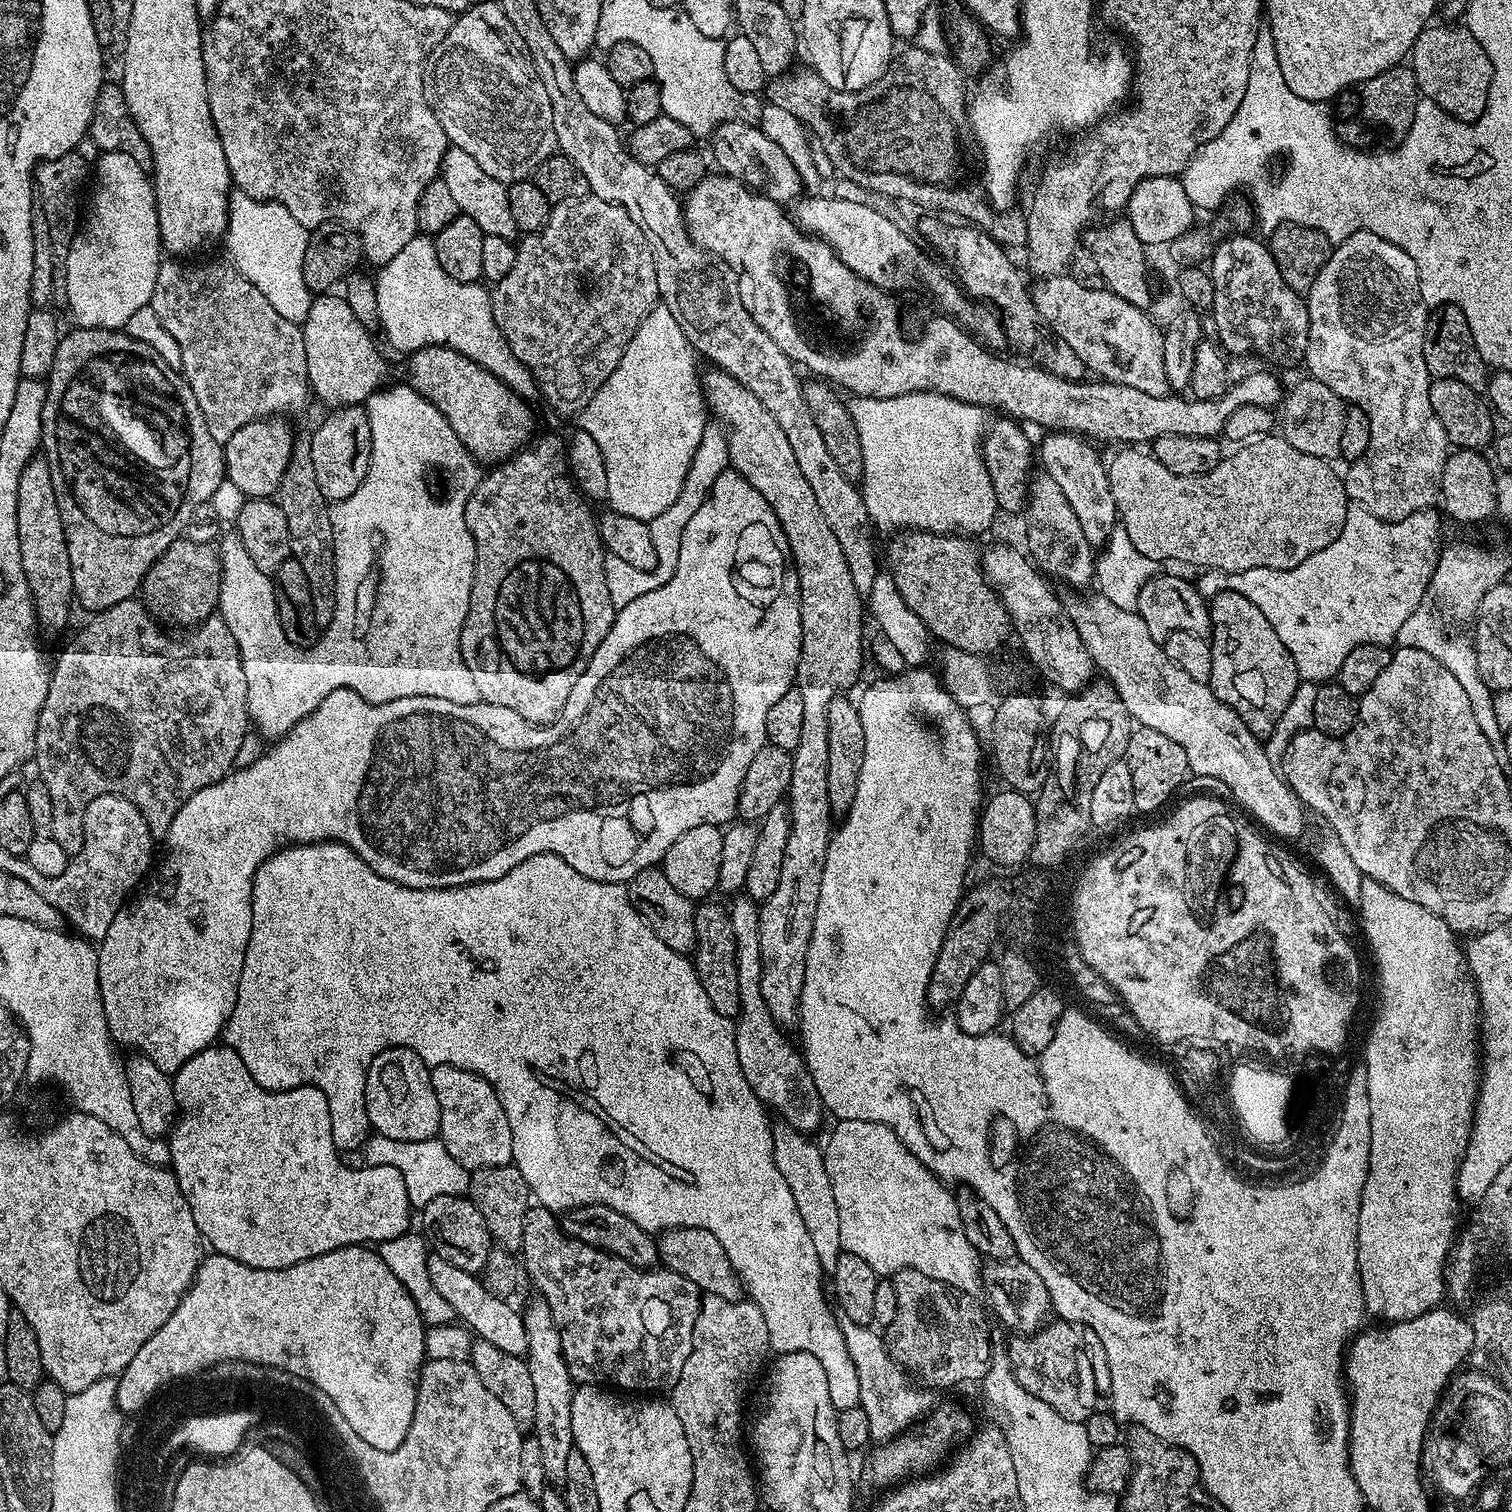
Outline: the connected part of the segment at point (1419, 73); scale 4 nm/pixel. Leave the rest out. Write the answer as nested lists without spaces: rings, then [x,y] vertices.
[[[1448,24],[1432,27],[1425,27],[1418,34],[1410,53],[1410,67],[1416,75],[1419,95],[1442,106],[1442,110],[1446,110],[1446,114],[1455,120],[1476,120],[1488,105],[1488,91],[1492,81],[1492,63],[1488,52],[1482,50],[1478,38],[1474,38],[1467,27],[1451,28]]]

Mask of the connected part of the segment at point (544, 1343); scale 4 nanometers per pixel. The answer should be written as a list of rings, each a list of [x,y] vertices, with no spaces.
[[[533,1298],[522,1308],[526,1328],[526,1359],[530,1379],[534,1381],[534,1426],[531,1435],[536,1437],[542,1453],[542,1467],[546,1470],[548,1484],[563,1486],[566,1482],[566,1465],[574,1445],[570,1426],[570,1402],[574,1381],[561,1354],[560,1331],[550,1314],[550,1306],[539,1298]]]

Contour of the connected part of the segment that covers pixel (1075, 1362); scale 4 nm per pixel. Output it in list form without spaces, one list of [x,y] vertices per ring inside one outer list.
[[[1056,1318],[1031,1334],[1013,1335],[1006,1355],[1022,1390],[1034,1394],[1034,1398],[1042,1398],[1042,1402],[1046,1402],[1054,1414],[1083,1424],[1090,1414],[1097,1412],[1101,1404],[1100,1392],[1096,1389],[1096,1368],[1084,1349],[1080,1332],[1079,1327],[1070,1327],[1069,1321]]]

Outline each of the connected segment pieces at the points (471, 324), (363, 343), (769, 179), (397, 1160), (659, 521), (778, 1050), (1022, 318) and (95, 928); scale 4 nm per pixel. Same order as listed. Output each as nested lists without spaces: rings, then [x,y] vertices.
[[[417,234],[410,238],[401,252],[377,272],[380,273],[375,273],[374,279],[378,318],[382,332],[388,335],[390,347],[401,348],[404,354],[417,352],[431,344],[453,348],[513,388],[521,400],[532,402],[537,399],[536,379],[518,358],[514,358],[506,338],[494,322],[489,289],[484,289],[485,285],[480,282],[467,284],[450,278],[450,274],[442,270],[442,262],[438,262],[436,242],[431,235]]]
[[[320,294],[313,299],[303,322],[306,342],[306,366],[311,387],[324,388],[328,384],[328,408],[360,406],[369,396],[385,387],[388,364],[372,341],[373,333],[358,318],[343,295]]]
[[[737,120],[722,122],[713,130],[710,143],[712,143],[712,156],[720,167],[717,169],[732,174],[737,171],[735,168],[743,166],[744,160],[749,160],[750,163],[757,164],[761,174],[764,175],[763,195],[777,202],[785,202],[784,200],[792,202],[801,195],[802,185],[798,170],[792,165],[781,146],[772,142],[757,125]]]
[[[379,1134],[369,1137],[362,1144],[368,1167],[394,1166],[394,1170],[401,1172],[402,1178],[406,1178],[406,1194],[410,1194],[413,1209],[422,1210],[426,1202],[439,1196],[463,1196],[467,1193],[469,1169],[463,1168],[452,1157],[450,1150],[446,1150],[439,1138],[422,1142],[402,1142]]]
[[[709,422],[702,430],[702,440],[698,442],[698,450],[694,450],[694,462],[690,462],[690,470],[686,474],[686,482],[682,486],[682,492],[678,498],[658,518],[648,521],[650,538],[654,538],[654,550],[658,550],[658,562],[652,572],[639,572],[634,570],[622,558],[608,556],[604,561],[606,570],[606,590],[610,590],[610,602],[617,610],[630,606],[634,598],[642,598],[642,594],[650,594],[650,590],[658,590],[678,570],[678,550],[682,550],[682,530],[694,518],[698,506],[707,498],[708,492],[714,486],[714,482],[723,472],[729,471],[728,462],[728,435],[724,433],[724,427],[718,422]]]
[[[746,894],[735,897],[730,904],[730,926],[734,929],[734,950],[736,951],[736,965],[738,966],[738,998],[740,999],[740,1014],[735,1017],[736,1026],[736,1053],[738,1054],[738,1066],[742,1066],[742,1074],[746,1082],[754,1090],[754,1094],[760,1099],[765,1109],[774,1111],[780,1115],[779,1119],[788,1124],[794,1130],[805,1134],[815,1133],[815,1128],[826,1117],[826,1109],[820,1100],[818,1090],[814,1086],[814,1078],[808,1073],[808,1066],[804,1057],[798,1051],[797,1045],[787,1040],[785,1029],[770,1018],[770,1010],[766,1008],[766,998],[762,998],[762,942],[758,942],[760,933],[760,904],[752,900]]]
[[[924,220],[920,224],[920,232],[942,255],[952,259],[951,271],[965,293],[995,309],[1004,326],[1007,343],[1013,344],[1024,355],[1021,357],[1035,362],[1058,378],[1083,381],[1086,369],[1082,358],[1078,358],[1078,354],[1074,354],[1074,350],[1070,350],[1066,342],[1050,335],[1046,318],[1038,314],[1038,306],[1032,301],[1030,284],[1024,281],[1024,276],[1016,269],[1015,262],[1007,256],[1009,253],[1005,245],[999,244],[991,234],[979,227],[964,227],[968,228],[951,228],[940,220]]]
[[[89,814],[84,817],[82,850],[69,859],[66,870],[58,874],[58,878],[46,878],[38,874],[38,870],[27,866],[11,869],[14,878],[22,878],[22,882],[34,886],[34,890],[38,890],[50,906],[59,910],[65,921],[69,920],[77,928],[73,929],[81,937],[92,942],[103,940],[110,922],[114,922],[114,914],[118,914],[118,910],[133,895],[132,887],[149,875],[154,864],[154,841],[150,826],[146,826],[146,818],[132,814],[127,828],[122,821],[107,820],[104,816],[107,815]]]

